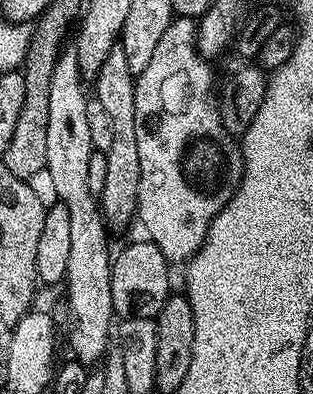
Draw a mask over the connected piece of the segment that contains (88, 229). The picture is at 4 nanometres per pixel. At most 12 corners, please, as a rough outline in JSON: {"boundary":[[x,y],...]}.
{"boundary":[[74,48],[49,82],[47,167],[69,207],[67,345],[113,341],[112,250],[89,189],[89,89]]}

